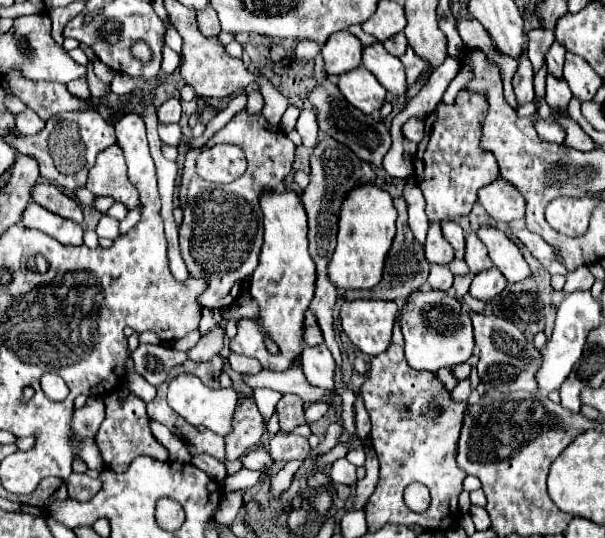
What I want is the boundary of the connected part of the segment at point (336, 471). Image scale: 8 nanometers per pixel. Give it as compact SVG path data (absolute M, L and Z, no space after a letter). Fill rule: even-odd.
M338 459L330 467L330 477L332 477L334 485L336 483L344 483L344 485L356 483L356 467L352 463L348 463L346 459Z

